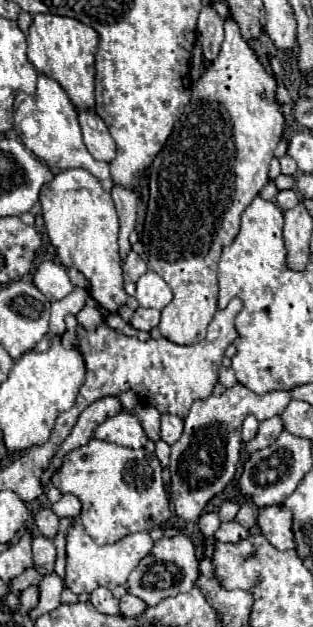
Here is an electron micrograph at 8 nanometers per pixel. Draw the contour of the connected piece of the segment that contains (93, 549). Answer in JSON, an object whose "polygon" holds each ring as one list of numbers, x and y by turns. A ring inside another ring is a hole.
{"polygon":[[72,524,66,534,66,588,70,588,74,594,82,594,82,592,90,594,98,586,104,586,108,590,116,586,124,586,130,572,152,550,152,546,154,546,154,540,148,536,148,532,134,532,112,544,98,546,86,534,82,524]]}

